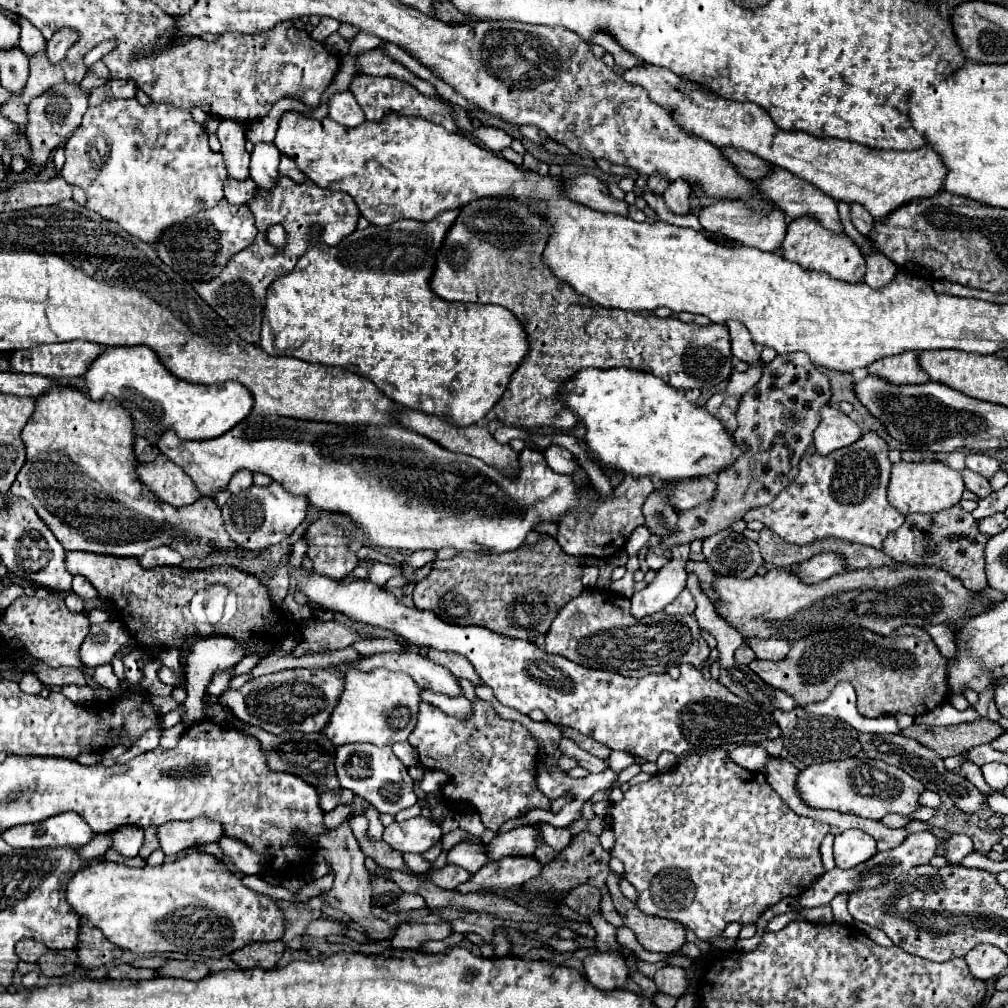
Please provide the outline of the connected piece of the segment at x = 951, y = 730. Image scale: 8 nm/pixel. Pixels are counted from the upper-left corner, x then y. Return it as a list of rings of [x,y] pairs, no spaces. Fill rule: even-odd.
[[[978,718],[974,722],[964,722],[946,728],[912,724],[910,728],[902,730],[902,734],[932,748],[936,754],[940,754],[940,758],[948,758],[974,746],[992,742],[994,738],[1004,734],[1004,730],[998,726],[998,722],[992,722],[988,718]]]

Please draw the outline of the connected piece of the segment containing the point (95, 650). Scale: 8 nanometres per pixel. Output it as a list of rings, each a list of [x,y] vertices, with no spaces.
[[[104,622],[92,624],[90,632],[80,648],[80,658],[88,668],[98,668],[108,664],[112,656],[130,640],[130,632],[124,622]]]

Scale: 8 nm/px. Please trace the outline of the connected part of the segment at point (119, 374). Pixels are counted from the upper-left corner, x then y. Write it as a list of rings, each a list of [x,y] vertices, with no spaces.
[[[118,346],[106,348],[102,356],[92,362],[84,382],[92,400],[102,400],[106,394],[124,402],[126,410],[136,422],[136,436],[144,436],[156,444],[156,438],[164,430],[174,430],[182,440],[210,440],[226,434],[238,422],[242,422],[252,406],[254,398],[246,386],[228,380],[222,384],[190,384],[176,378],[160,362],[150,346]]]

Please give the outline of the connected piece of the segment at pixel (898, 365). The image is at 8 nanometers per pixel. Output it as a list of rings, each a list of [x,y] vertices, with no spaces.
[[[916,352],[882,358],[880,362],[868,366],[868,372],[880,374],[882,378],[888,378],[888,382],[896,382],[896,384],[924,384],[930,380],[928,374],[920,368]]]

